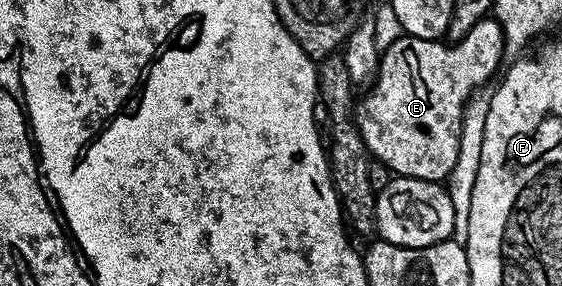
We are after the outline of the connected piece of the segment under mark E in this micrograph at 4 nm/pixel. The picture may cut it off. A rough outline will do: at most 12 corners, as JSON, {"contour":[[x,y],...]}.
{"contour":[[503,29],[402,35],[355,125],[392,174],[446,182]]}

